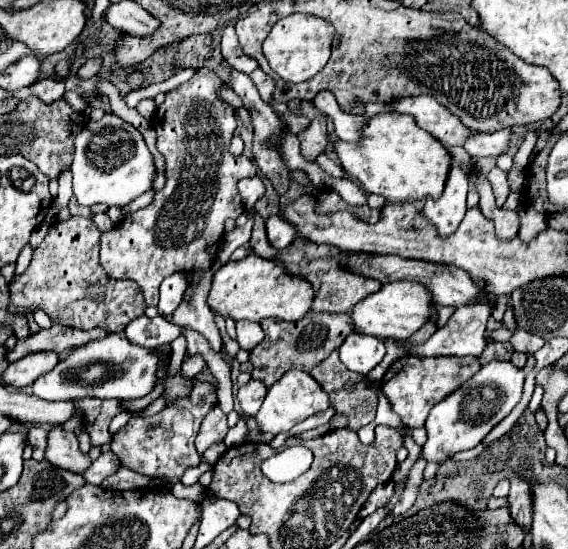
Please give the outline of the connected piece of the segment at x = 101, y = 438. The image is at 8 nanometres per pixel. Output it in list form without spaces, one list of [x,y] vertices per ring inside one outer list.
[[[82,397],[82,399],[74,399],[72,401],[76,405],[76,409],[82,411],[84,419],[82,425],[86,429],[86,433],[90,435],[92,447],[100,447],[112,441],[112,433],[110,433],[110,421],[126,411],[122,407],[122,401],[118,399],[94,399],[94,397]]]

